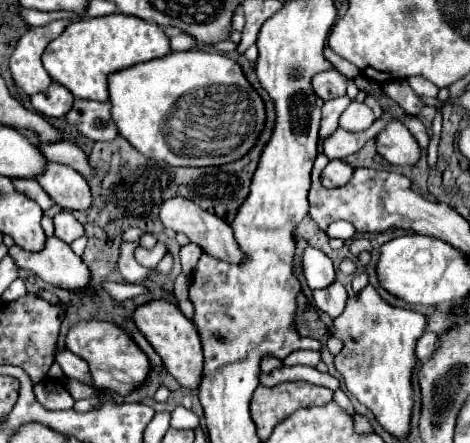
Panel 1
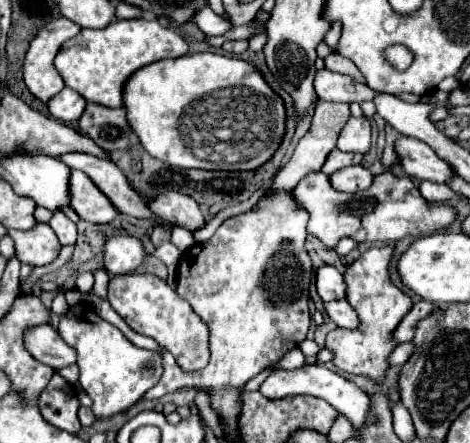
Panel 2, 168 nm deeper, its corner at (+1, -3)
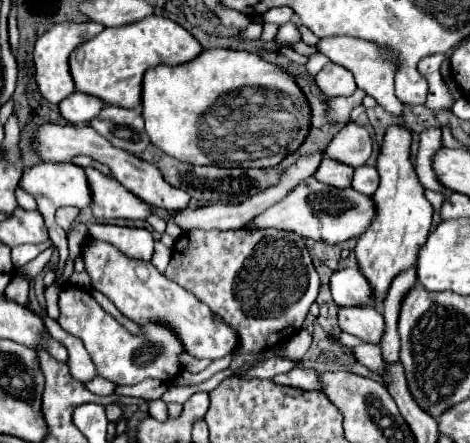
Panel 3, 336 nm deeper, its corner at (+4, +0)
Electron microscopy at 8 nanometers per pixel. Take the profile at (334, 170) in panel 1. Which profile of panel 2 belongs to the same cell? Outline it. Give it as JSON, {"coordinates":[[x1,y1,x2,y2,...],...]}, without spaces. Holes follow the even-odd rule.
{"coordinates":[[351,166,335,172,331,184,341,192,361,192,373,184,373,174,363,166]]}

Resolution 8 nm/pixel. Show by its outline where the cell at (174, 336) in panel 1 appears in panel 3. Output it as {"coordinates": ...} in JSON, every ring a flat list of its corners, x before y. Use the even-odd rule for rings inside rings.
{"coordinates":[[94,239,82,249,82,259,86,263,86,273,92,279,92,287,104,293,124,317,138,325,154,323,172,329,188,355,198,359,218,359,236,349,236,333,220,317,210,313,202,301,192,297,192,293,182,289,178,283,168,281,152,263,128,259,116,247]]}

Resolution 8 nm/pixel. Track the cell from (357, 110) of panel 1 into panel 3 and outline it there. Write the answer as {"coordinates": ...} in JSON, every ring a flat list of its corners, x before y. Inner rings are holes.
{"coordinates":[[350,121,346,127,342,127,340,133,336,133,336,137,330,141,330,145,326,149,326,155,330,159,342,161,352,167,364,165,368,161,370,153,372,153,370,133,354,121]]}

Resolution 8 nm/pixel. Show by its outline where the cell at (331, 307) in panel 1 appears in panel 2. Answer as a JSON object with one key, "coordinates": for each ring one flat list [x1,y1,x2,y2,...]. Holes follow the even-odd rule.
{"coordinates":[[333,300,325,304,325,310,329,314,329,318,339,326,339,328,357,328,359,326,359,318,357,312,351,308,351,304,347,300]]}

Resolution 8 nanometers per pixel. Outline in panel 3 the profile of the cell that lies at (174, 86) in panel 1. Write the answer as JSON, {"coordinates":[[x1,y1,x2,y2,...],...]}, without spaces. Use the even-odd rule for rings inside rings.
{"coordinates":[[204,49,200,53,200,57,194,57,190,63,184,63,184,65,156,65,148,73,144,73,144,81,142,81,142,117,144,117,144,123,146,123,146,133,150,137,150,143,160,147,164,153,168,153,170,157,174,157,178,161,192,163,192,165,220,165,220,167,244,167,244,169,248,169,248,167,274,167,288,153,294,153,300,147,300,143,304,141,306,133,308,133,310,107,306,103,304,93,294,83,294,79,288,73,284,73,278,65,266,63,256,53,248,53,248,51],[244,109,250,115,246,119,242,119]]}

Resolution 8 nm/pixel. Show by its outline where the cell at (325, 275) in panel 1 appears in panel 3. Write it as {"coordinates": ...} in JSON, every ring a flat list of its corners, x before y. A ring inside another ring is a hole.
{"coordinates":[[358,269,334,271,330,277,330,293,336,305,368,305,372,301,372,289,366,277]]}

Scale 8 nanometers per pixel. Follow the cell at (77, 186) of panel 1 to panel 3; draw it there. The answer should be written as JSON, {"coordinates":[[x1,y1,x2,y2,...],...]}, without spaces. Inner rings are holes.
{"coordinates":[[86,167,84,173,88,177,88,187,92,189,90,207,98,221,146,219,150,215,150,205,124,189,114,177,104,177,92,167]]}

